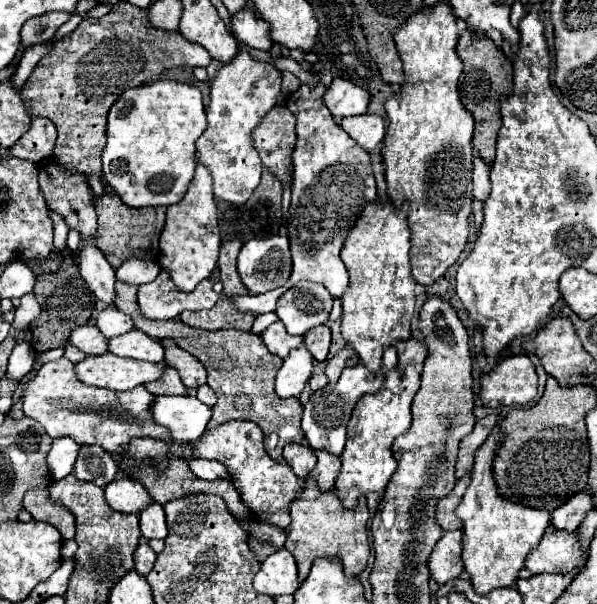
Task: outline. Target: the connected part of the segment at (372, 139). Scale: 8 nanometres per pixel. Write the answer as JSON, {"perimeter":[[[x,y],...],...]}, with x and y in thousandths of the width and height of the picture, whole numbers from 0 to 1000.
{"perimeter":[[[633,189],[586,192],[586,195],[576,195],[570,209],[596,232],[596,238],[603,238],[616,252],[626,248],[647,222],[647,202]]]}

